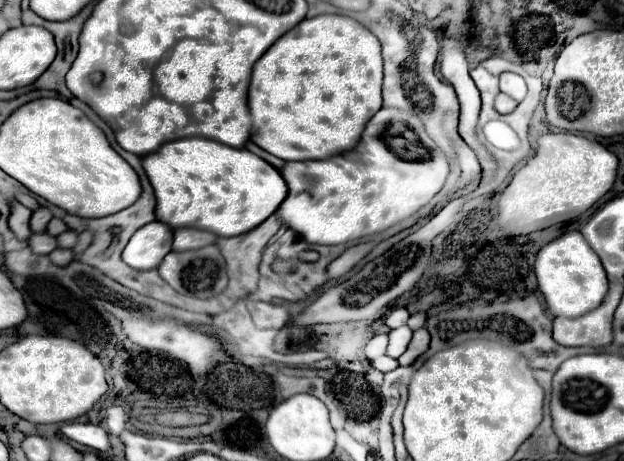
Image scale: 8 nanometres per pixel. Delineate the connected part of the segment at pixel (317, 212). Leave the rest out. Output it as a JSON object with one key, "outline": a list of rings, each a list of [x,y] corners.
{"outline":[[[377,113],[367,123],[359,149],[347,155],[333,155],[329,159],[321,161],[289,161],[281,169],[281,175],[289,187],[287,199],[279,205],[275,211],[279,221],[293,229],[301,239],[315,245],[341,245],[347,241],[357,241],[369,235],[377,235],[411,215],[415,215],[421,207],[425,207],[445,185],[449,175],[449,163],[443,155],[443,151],[433,151],[433,159],[429,161],[411,161],[411,165],[405,165],[405,161],[397,159],[379,139],[381,131],[381,119],[377,119]]]}

